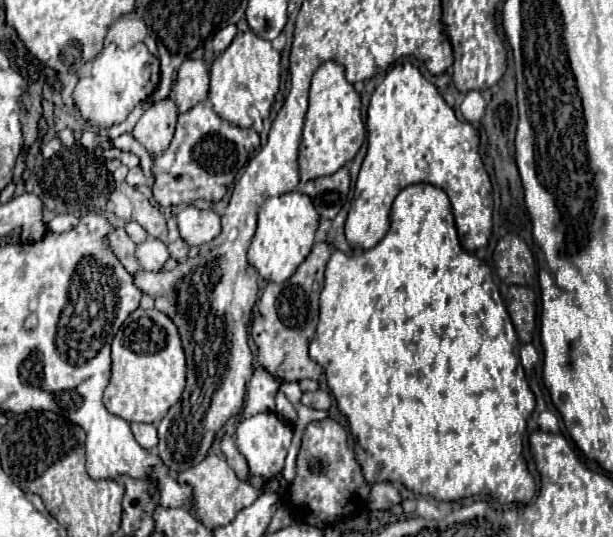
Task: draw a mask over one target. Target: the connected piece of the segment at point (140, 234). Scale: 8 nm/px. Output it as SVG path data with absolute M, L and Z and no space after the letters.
M130 221L130 223L126 225L126 231L128 231L128 235L132 237L132 241L136 241L136 243L144 243L144 241L148 239L146 229L144 229L144 227L140 227L140 225L138 225L138 223L134 223L134 221Z

